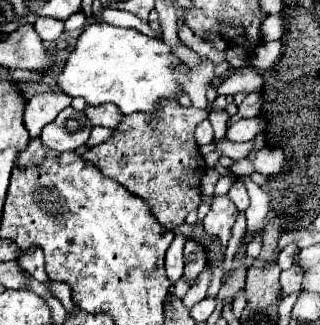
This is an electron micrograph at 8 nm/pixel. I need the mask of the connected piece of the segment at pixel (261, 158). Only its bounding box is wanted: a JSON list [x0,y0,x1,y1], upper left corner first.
[252,148,284,176]

